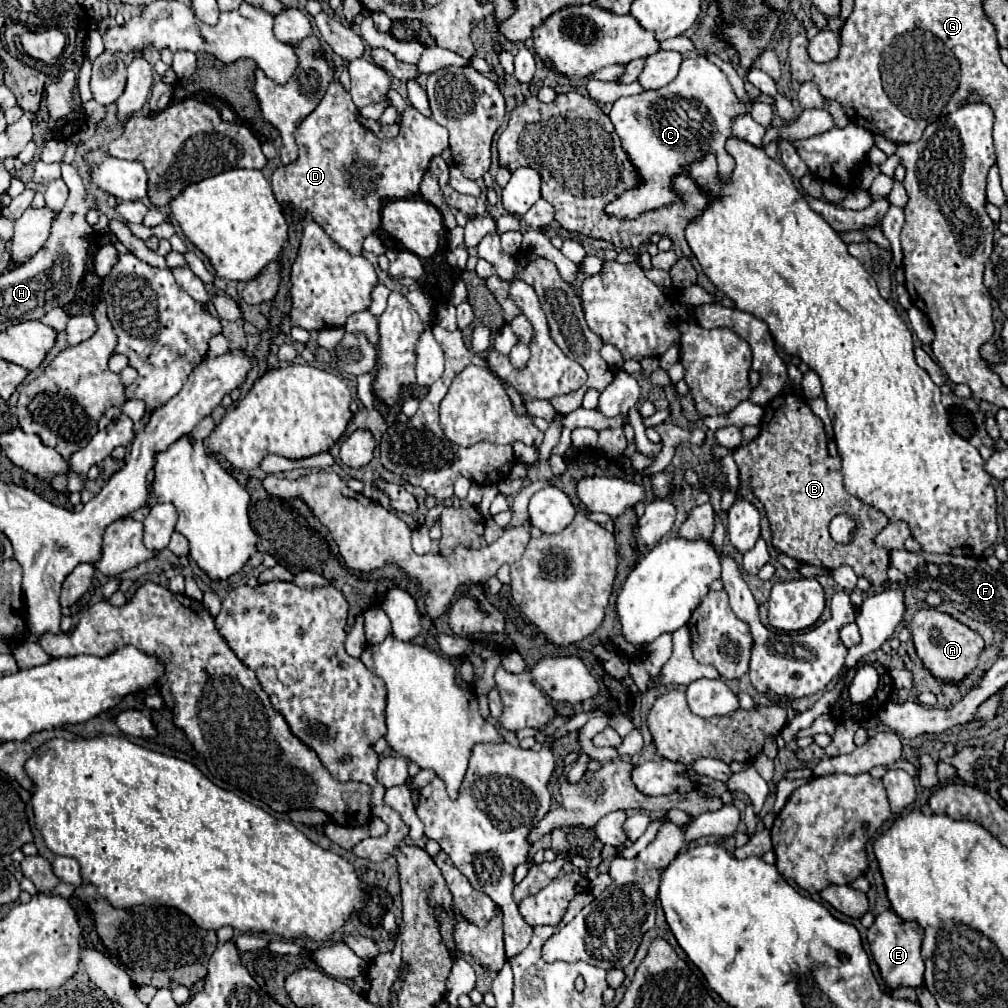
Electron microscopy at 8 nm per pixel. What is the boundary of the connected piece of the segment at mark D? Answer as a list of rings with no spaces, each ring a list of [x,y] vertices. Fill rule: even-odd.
[[[330,83],[328,93],[320,101],[320,105],[296,127],[296,143],[298,143],[298,159],[290,165],[278,167],[272,173],[272,189],[276,201],[286,209],[292,207],[300,215],[310,213],[312,219],[334,239],[334,243],[348,251],[350,255],[362,253],[362,241],[366,235],[374,233],[380,227],[380,211],[382,205],[390,199],[404,199],[418,193],[422,175],[426,173],[432,157],[440,155],[448,147],[448,131],[438,125],[434,119],[424,117],[412,105],[402,115],[400,137],[390,141],[380,141],[372,131],[364,129],[356,121],[356,105],[350,99],[350,93],[344,91],[340,83]]]

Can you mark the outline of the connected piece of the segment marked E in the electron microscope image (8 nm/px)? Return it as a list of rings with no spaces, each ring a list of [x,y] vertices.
[[[884,911],[876,917],[874,925],[868,929],[868,943],[872,957],[880,967],[882,979],[890,989],[894,987],[920,987],[924,983],[924,961],[920,957],[924,929],[916,921],[902,921],[894,911]]]

